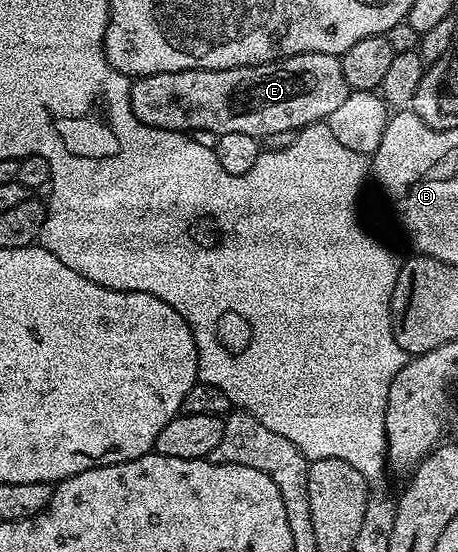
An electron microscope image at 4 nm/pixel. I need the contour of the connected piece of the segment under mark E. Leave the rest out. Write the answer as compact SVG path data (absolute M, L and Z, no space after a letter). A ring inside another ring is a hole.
M303 53L302 55L288 55L285 59L279 59L271 63L256 63L250 67L232 67L231 69L195 69L194 71L157 71L154 75L142 75L132 80L129 89L131 109L139 121L143 121L152 127L167 129L168 131L180 131L182 133L201 133L197 131L210 131L213 137L226 135L227 133L247 133L264 137L264 135L285 135L296 133L304 127L310 127L313 123L325 121L329 114L334 112L343 101L347 100L351 88L347 85L347 77L343 77L341 60L338 56L327 53Z

